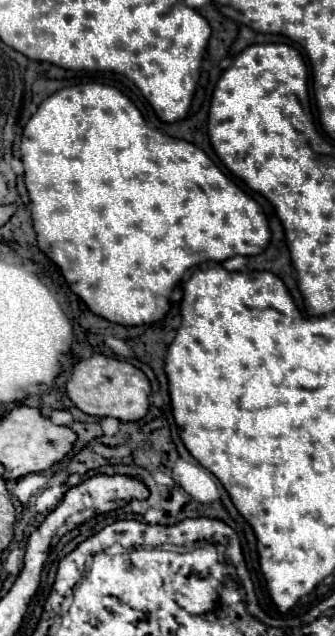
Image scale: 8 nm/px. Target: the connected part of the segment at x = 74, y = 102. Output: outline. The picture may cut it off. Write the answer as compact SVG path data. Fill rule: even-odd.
M86 83L86 85L74 85L56 91L48 99L44 99L38 107L38 111L30 117L30 121L24 127L22 133L22 163L24 163L24 179L32 203L32 219L34 229L38 235L38 247L44 255L48 255L62 271L66 283L70 289L90 307L92 313L120 325L148 325L154 321L160 321L170 311L170 295L174 287L184 279L186 271L202 261L226 261L234 255L258 255L268 247L270 243L270 227L268 219L262 211L262 207L246 193L242 191L228 175L224 175L218 165L196 145L174 139L170 135L160 133L158 129L152 129L146 125L142 113L138 107L130 101L128 95L118 91L112 85L104 83Z

